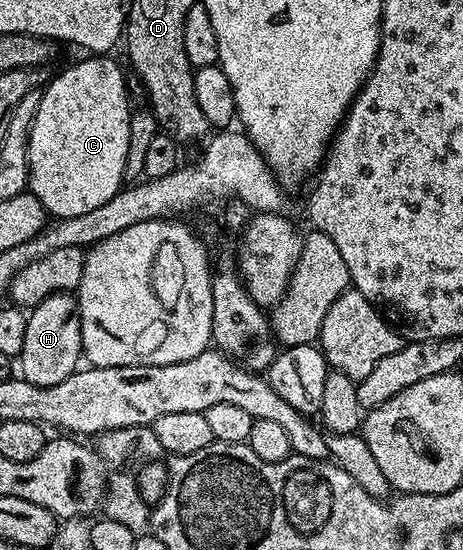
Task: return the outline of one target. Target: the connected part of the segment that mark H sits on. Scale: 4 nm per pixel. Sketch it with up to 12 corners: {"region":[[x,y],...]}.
{"region":[[75,294],[27,312],[19,378],[66,381],[84,353]]}

